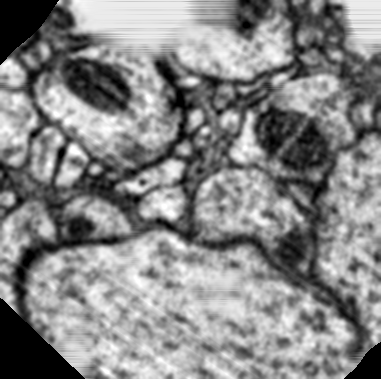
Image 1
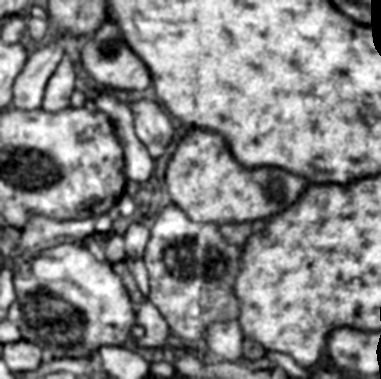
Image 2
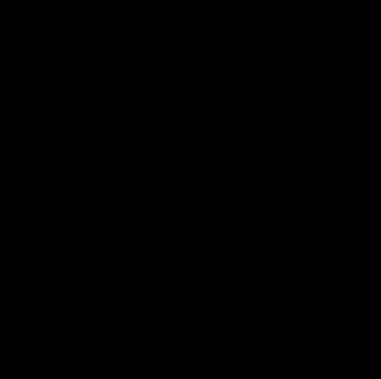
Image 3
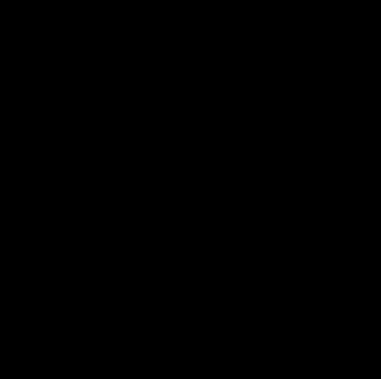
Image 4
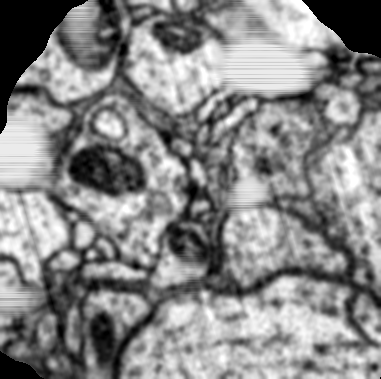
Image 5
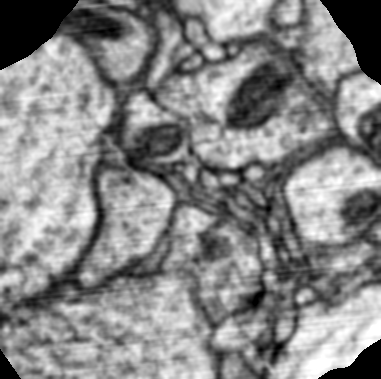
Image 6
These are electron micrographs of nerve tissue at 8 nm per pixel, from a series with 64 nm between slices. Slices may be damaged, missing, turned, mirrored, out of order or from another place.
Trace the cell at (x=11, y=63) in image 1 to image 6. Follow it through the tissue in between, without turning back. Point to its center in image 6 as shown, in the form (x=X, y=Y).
(x=288, y=14)

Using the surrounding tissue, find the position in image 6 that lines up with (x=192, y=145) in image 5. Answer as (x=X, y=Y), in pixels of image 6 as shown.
(x=252, y=185)

